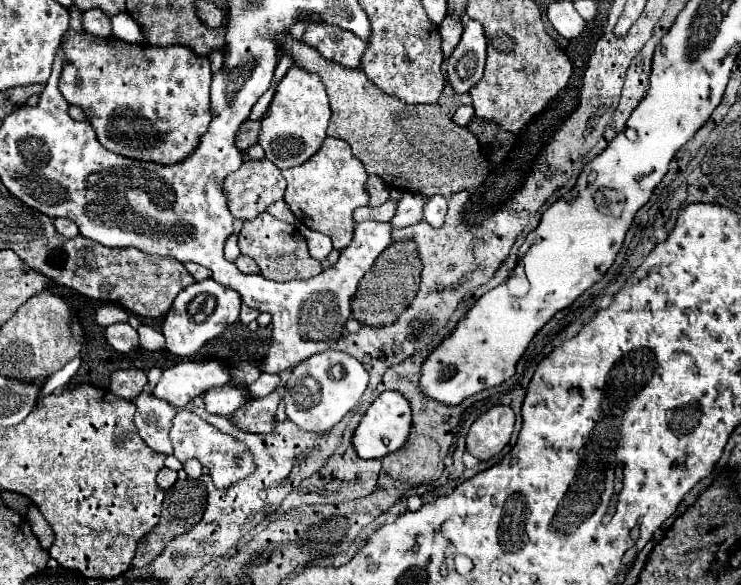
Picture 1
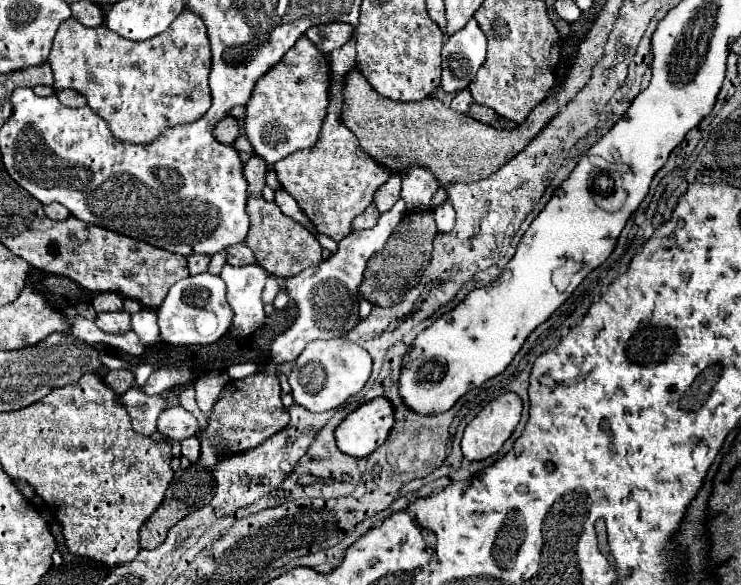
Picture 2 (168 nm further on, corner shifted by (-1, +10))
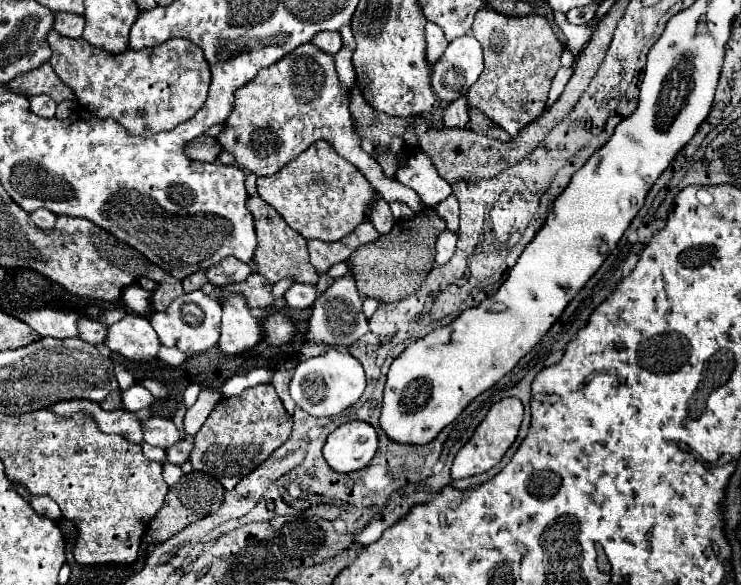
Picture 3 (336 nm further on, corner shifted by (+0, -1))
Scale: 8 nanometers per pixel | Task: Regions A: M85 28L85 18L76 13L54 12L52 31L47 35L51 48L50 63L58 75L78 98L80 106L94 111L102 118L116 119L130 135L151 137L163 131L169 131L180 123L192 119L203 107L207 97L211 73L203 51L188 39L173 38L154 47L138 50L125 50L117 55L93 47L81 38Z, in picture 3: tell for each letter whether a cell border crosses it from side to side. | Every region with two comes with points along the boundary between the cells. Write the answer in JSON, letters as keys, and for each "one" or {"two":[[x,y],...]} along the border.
{"A":{"two":[[52,31],[54,30],[65,36],[80,38]]}}

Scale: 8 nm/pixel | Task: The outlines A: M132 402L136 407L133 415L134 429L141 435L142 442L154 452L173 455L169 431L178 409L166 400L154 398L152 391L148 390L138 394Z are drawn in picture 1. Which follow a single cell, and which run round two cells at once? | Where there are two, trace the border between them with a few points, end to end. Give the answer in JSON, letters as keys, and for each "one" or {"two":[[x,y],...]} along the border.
{"A":"one"}

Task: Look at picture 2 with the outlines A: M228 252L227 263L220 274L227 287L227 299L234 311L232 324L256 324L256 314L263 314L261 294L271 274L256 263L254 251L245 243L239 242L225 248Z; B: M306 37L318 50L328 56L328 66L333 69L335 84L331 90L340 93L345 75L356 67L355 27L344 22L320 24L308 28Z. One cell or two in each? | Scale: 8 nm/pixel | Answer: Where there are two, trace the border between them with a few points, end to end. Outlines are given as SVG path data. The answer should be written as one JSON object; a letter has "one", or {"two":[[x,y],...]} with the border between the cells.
{"A":{"two":[[226,263],[232,265],[255,263]]},"B":{"two":[[354,39],[352,38],[340,47],[333,49],[327,55]]}}

